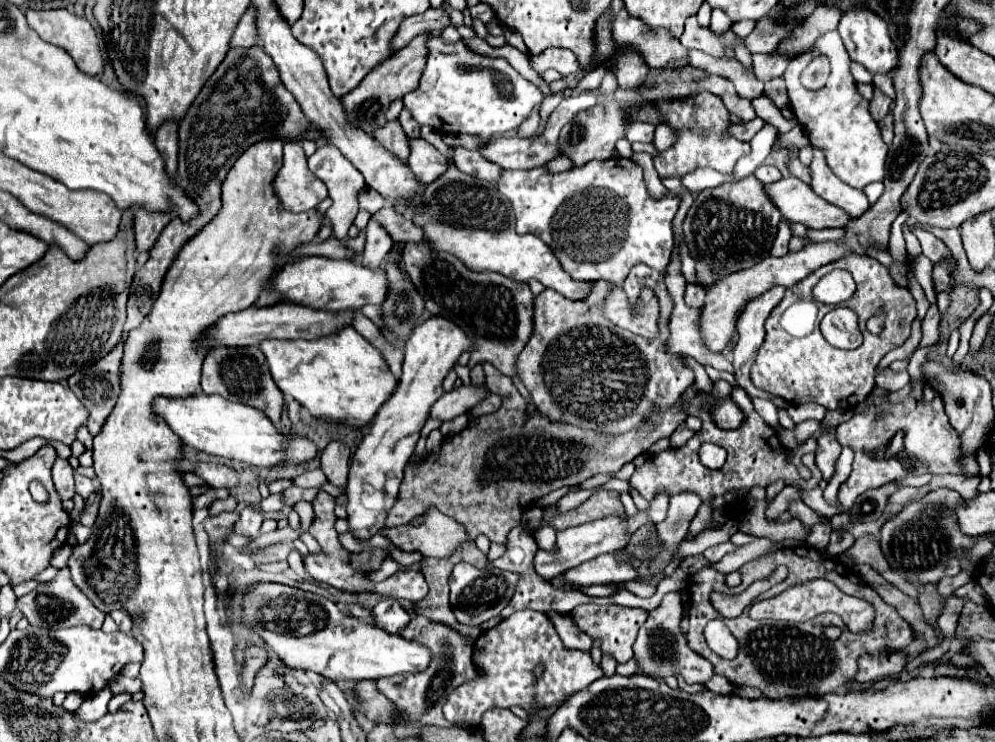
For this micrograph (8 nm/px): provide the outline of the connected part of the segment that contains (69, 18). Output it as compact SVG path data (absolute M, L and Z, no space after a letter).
M28 9L26 11L26 19L28 19L28 25L40 35L40 39L44 39L44 41L48 41L52 45L64 47L72 55L76 67L82 73L86 73L86 75L100 75L102 73L104 57L100 53L96 31L86 19L74 15L74 13L66 11L66 9L56 9L56 11L34 11L34 9Z

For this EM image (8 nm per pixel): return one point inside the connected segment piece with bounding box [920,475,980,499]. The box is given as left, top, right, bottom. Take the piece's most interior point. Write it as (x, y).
(967, 486)

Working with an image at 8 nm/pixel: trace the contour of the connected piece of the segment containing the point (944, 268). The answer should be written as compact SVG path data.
M948 257L942 261L942 263L938 263L936 267L934 267L934 271L932 271L932 279L934 279L934 287L936 287L936 291L944 291L950 283L952 283L952 279L950 279L950 261L948 261Z

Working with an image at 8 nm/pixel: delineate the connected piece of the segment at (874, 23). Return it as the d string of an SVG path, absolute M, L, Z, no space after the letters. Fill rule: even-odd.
M852 5L840 19L838 25L838 33L844 41L844 47L850 55L852 61L864 65L870 73L890 73L892 67L896 67L898 63L898 55L896 55L896 47L888 35L886 23L884 19L874 13L870 7L866 5Z

